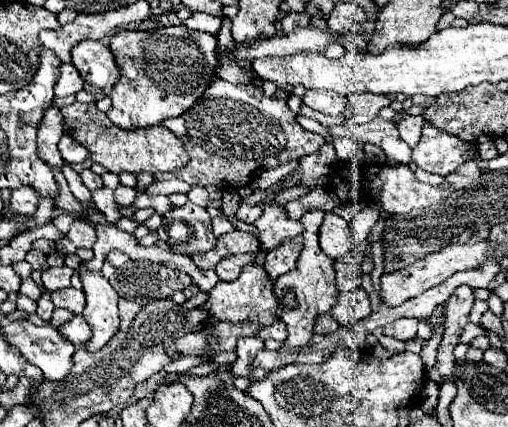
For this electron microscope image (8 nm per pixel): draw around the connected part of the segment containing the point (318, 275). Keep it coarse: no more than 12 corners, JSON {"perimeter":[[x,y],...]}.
{"perimeter":[[324,211],[302,215],[304,249],[296,271],[274,281],[280,303],[294,293],[306,337],[338,297],[334,261],[320,251]]}

